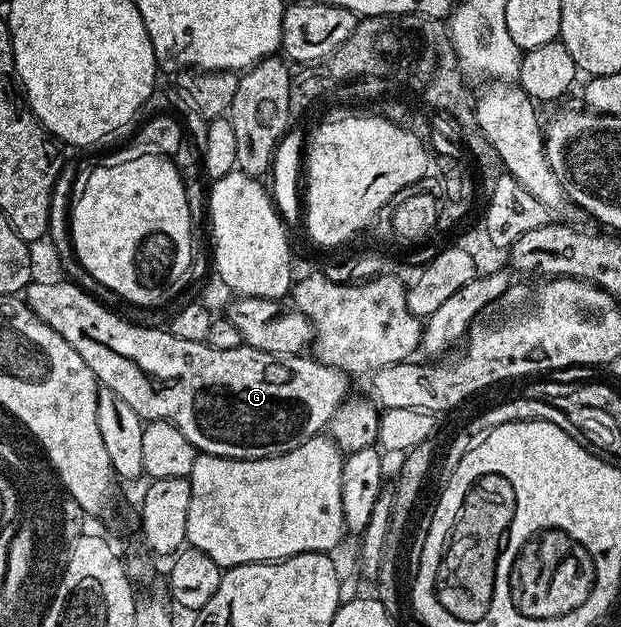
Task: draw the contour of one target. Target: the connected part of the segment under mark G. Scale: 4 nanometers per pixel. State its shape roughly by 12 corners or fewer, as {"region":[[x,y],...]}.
{"region":[[69,279],[24,300],[143,422],[278,457],[351,378],[125,321]]}

